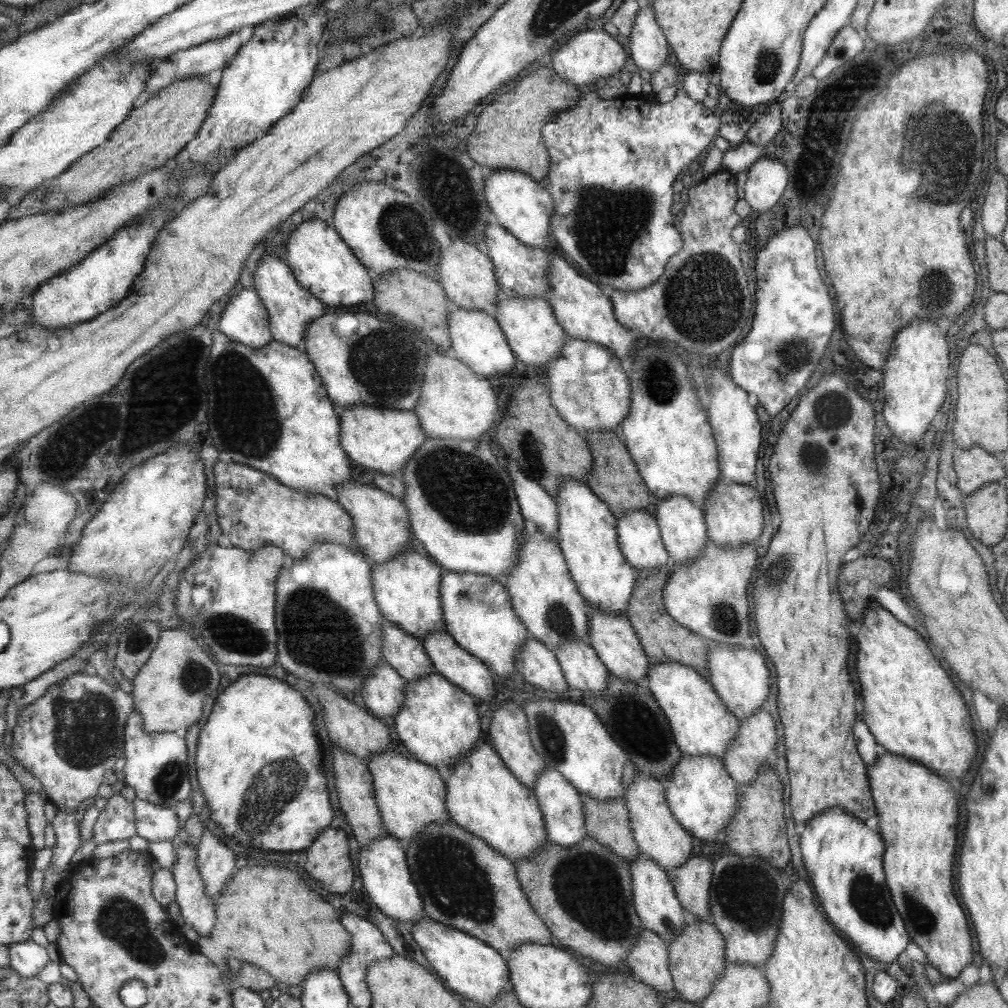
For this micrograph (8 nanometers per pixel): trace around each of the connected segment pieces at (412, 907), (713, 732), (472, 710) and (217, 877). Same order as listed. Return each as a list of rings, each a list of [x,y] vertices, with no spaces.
[[[388,834],[385,838],[378,838],[377,842],[369,846],[361,847],[359,872],[363,876],[365,888],[369,890],[371,898],[387,916],[395,916],[401,922],[418,922],[426,918],[424,900],[421,898],[422,892],[413,880],[407,850],[398,838]]]
[[[659,662],[651,664],[648,669],[644,685],[650,690],[652,697],[657,701],[658,707],[667,719],[675,746],[683,755],[687,756],[714,756],[724,758],[728,745],[737,736],[740,726],[739,719],[733,715],[724,703],[721,702],[715,688],[699,672],[693,670],[684,663],[679,662]]]
[[[437,670],[423,678],[407,682],[407,700],[402,711],[392,719],[397,733],[410,754],[433,766],[449,768],[470,754],[481,741],[481,718],[477,698],[467,694]]]
[[[205,829],[198,851],[198,865],[207,883],[208,893],[217,900],[222,888],[235,872],[237,856],[221,838],[217,838],[217,835],[209,829]]]

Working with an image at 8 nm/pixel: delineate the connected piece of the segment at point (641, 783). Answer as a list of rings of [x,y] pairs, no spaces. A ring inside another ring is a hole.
[[[637,774],[634,781],[627,787],[623,798],[625,806],[628,807],[632,835],[636,839],[640,854],[647,855],[649,859],[657,863],[657,866],[670,872],[688,861],[692,853],[696,852],[697,842],[673,818],[671,808],[665,798],[662,781],[650,778],[647,774]]]

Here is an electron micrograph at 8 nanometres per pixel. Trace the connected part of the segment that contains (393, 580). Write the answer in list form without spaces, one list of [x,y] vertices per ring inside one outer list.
[[[412,547],[397,559],[373,565],[375,595],[386,620],[395,622],[418,639],[427,638],[434,630],[446,630],[441,582],[445,569],[429,555],[414,552]]]

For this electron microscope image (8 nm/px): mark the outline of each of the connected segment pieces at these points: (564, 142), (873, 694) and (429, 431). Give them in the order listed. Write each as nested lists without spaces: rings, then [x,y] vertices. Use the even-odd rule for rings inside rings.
[[[679,87],[674,98],[665,103],[658,103],[655,99],[647,101],[643,94],[631,96],[627,93],[621,93],[609,100],[601,100],[595,92],[582,94],[575,107],[571,108],[569,112],[557,114],[557,118],[547,124],[547,136],[545,136],[544,146],[546,148],[549,146],[548,155],[551,159],[551,164],[544,183],[548,194],[552,196],[552,200],[555,203],[551,216],[550,234],[554,238],[556,249],[563,256],[569,257],[587,278],[593,279],[593,282],[598,282],[599,285],[609,284],[615,290],[625,292],[637,292],[651,286],[663,274],[663,266],[668,264],[668,261],[679,252],[684,244],[684,239],[681,238],[680,232],[677,232],[678,228],[673,226],[673,216],[671,216],[673,192],[671,192],[671,184],[675,182],[675,176],[687,164],[691,164],[703,148],[709,146],[709,142],[713,140],[717,128],[719,128],[719,118],[711,116],[709,110],[705,110],[699,104],[699,101],[689,98],[686,92]]]
[[[867,602],[861,621],[857,640],[857,678],[861,688],[863,722],[874,736],[876,744],[881,745],[887,753],[911,759],[929,770],[937,770],[941,778],[957,778],[961,780],[973,758],[977,756],[977,744],[973,730],[969,728],[969,714],[963,704],[963,698],[951,684],[947,672],[939,666],[939,662],[931,656],[929,648],[921,640],[919,633],[903,626],[890,612],[883,610],[874,602]]]
[[[435,350],[428,362],[428,375],[415,410],[428,438],[479,440],[481,436],[487,436],[499,418],[499,398],[493,384],[452,353]]]

